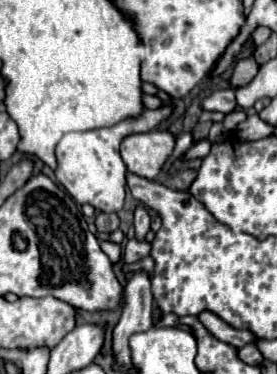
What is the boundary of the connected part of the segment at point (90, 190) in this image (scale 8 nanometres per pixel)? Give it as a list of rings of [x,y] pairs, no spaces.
[[[171,108],[143,110],[143,114],[139,114],[137,118],[125,118],[119,124],[109,126],[109,128],[65,134],[65,138],[61,138],[61,142],[57,146],[55,176],[57,176],[59,184],[65,186],[65,190],[75,198],[77,204],[91,204],[99,212],[119,212],[123,208],[125,190],[127,190],[127,186],[125,186],[127,168],[119,156],[121,140],[129,134],[153,130],[169,114],[171,114]]]

